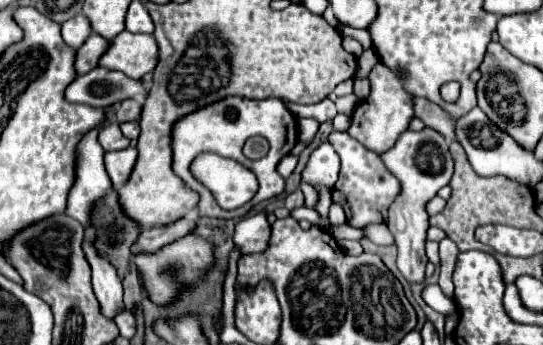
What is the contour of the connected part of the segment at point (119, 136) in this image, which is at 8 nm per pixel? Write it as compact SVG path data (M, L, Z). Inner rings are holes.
M112 122L110 126L102 128L100 134L98 134L98 140L100 140L100 144L102 144L102 148L106 152L110 152L110 150L124 150L130 144L130 140L120 132L118 122Z

